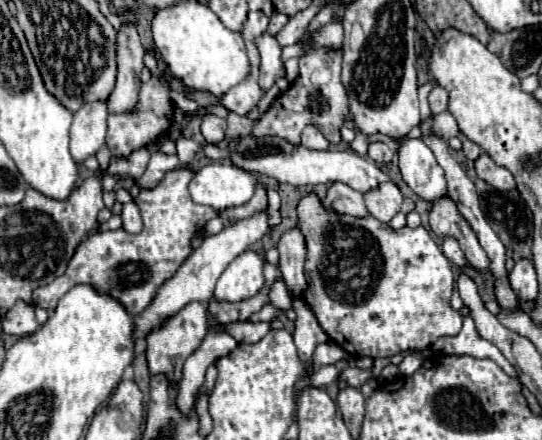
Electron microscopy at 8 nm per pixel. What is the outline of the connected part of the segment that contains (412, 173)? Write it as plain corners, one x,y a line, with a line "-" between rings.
401,139
399,169
405,183
425,201
449,197
445,187
445,175
435,161
431,149
421,139

